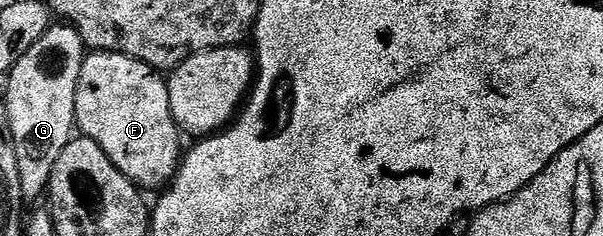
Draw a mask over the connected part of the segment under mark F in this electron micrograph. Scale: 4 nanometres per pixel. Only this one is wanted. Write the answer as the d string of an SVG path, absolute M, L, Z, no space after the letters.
M100 50L84 57L75 89L75 126L86 141L99 146L113 165L144 191L162 191L181 161L181 131L169 108L164 75L124 54Z

